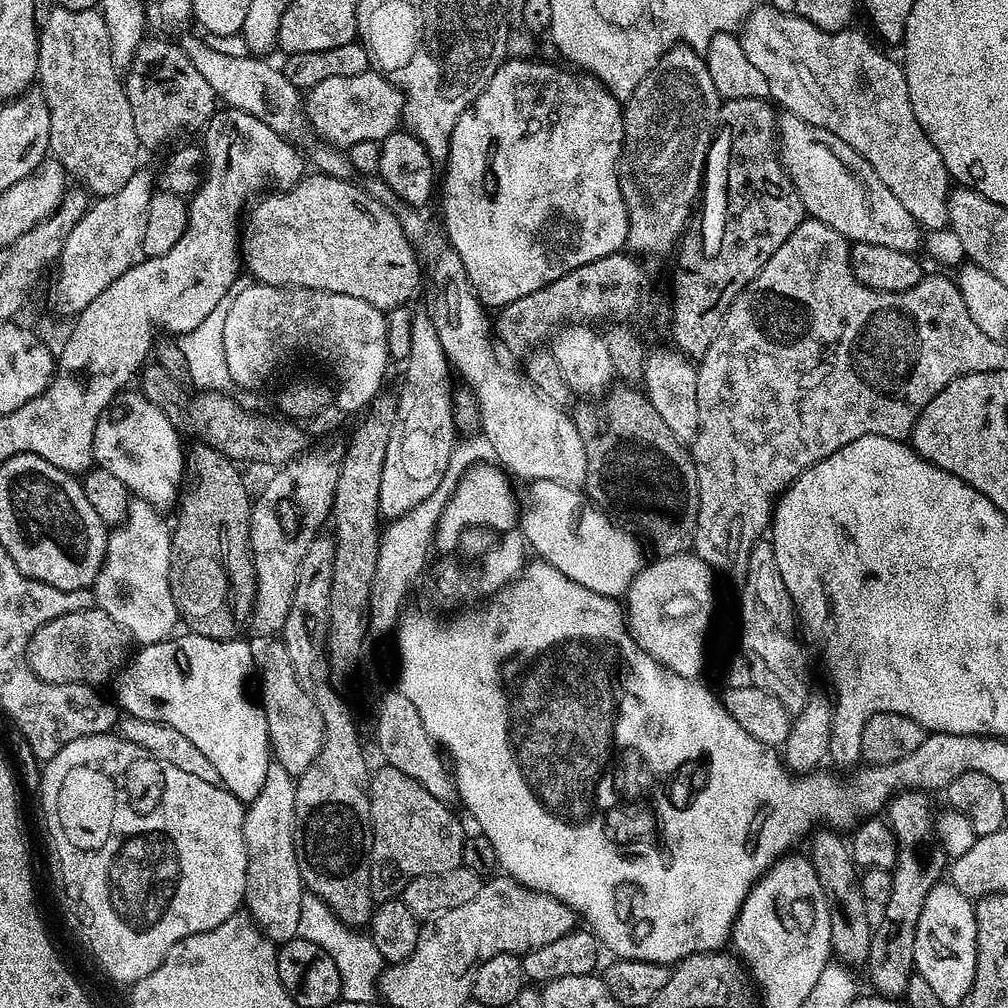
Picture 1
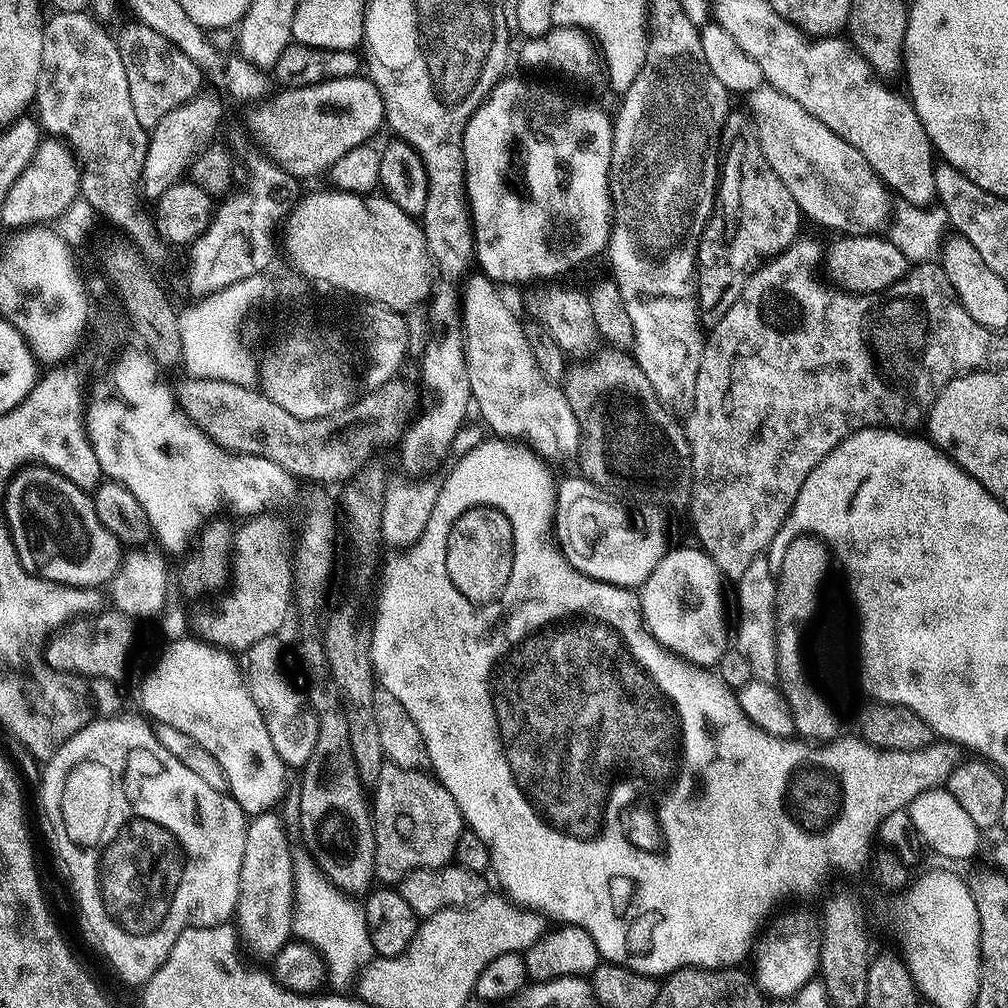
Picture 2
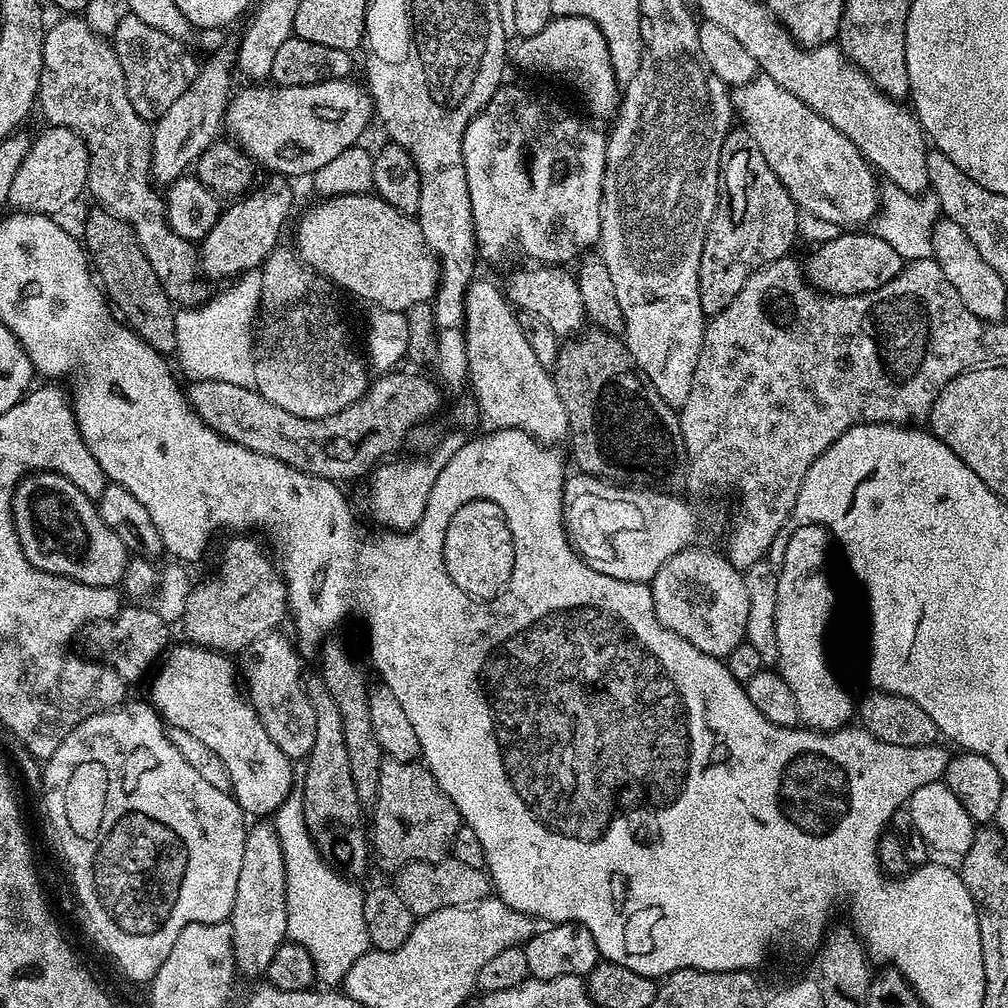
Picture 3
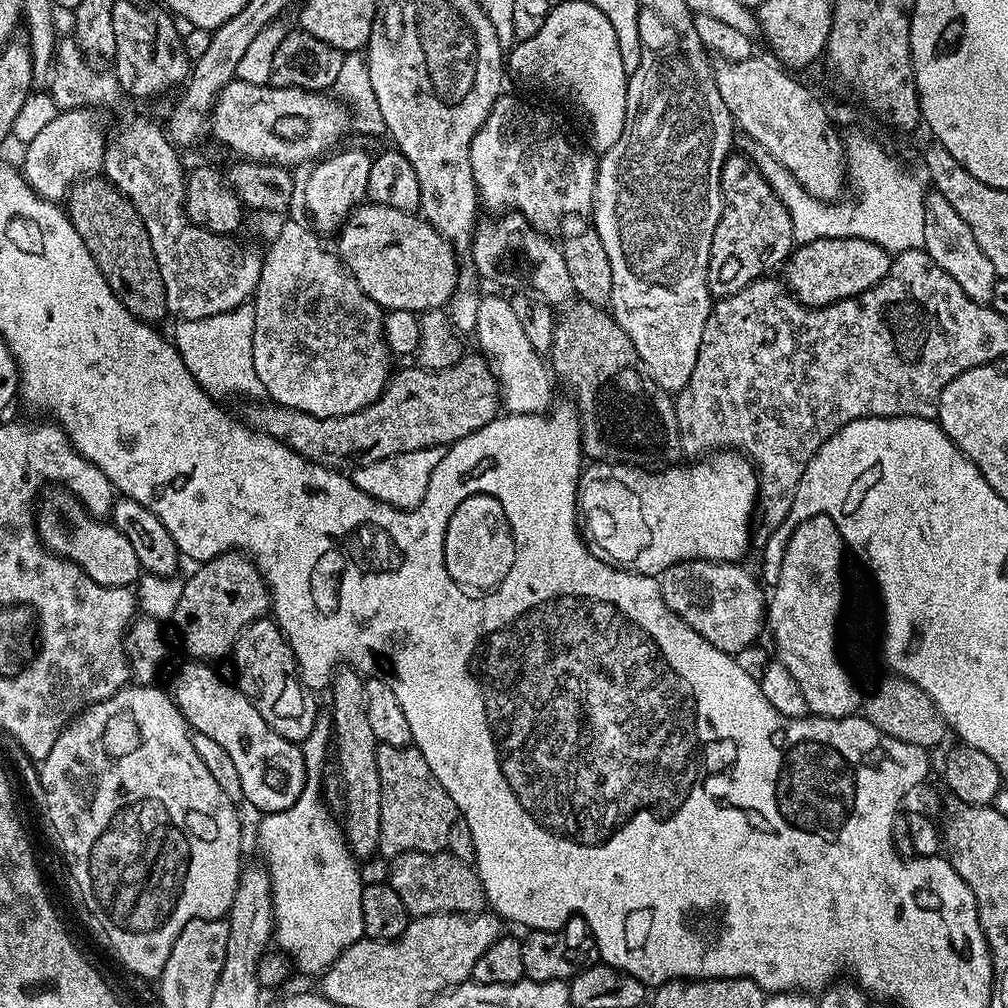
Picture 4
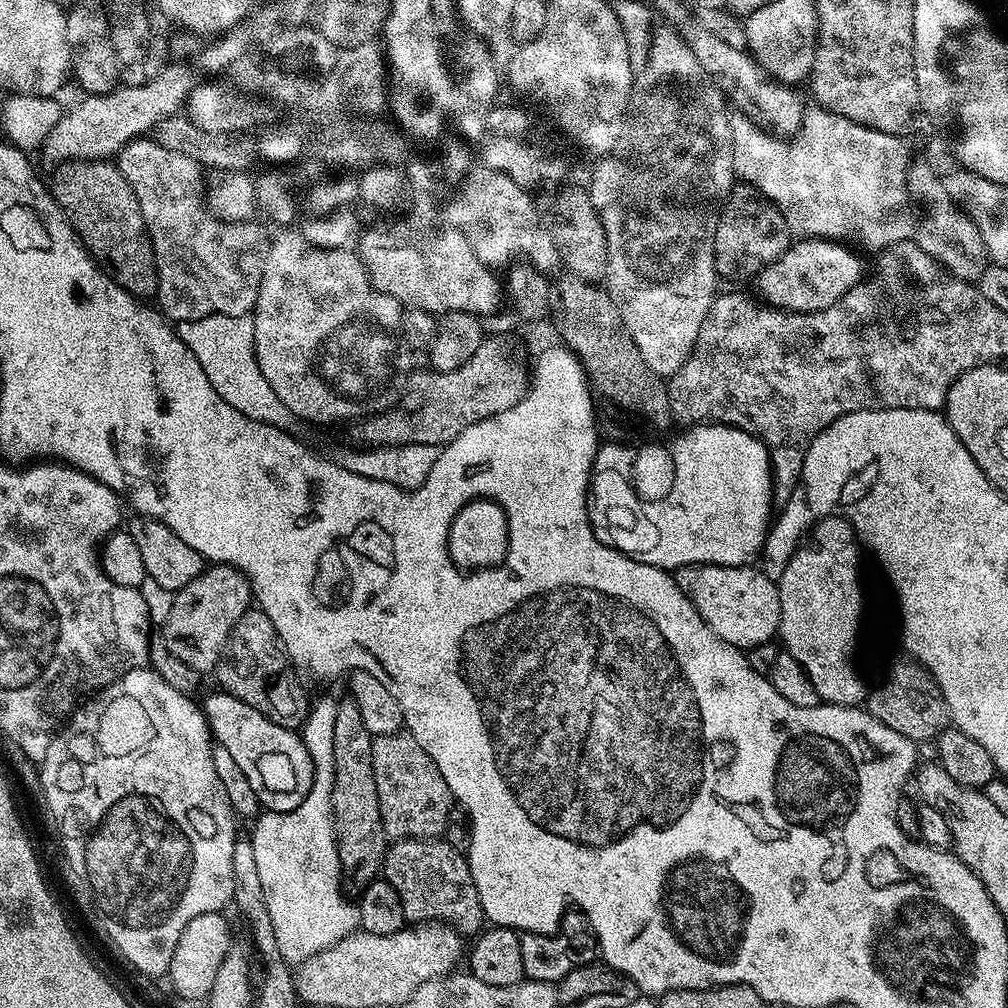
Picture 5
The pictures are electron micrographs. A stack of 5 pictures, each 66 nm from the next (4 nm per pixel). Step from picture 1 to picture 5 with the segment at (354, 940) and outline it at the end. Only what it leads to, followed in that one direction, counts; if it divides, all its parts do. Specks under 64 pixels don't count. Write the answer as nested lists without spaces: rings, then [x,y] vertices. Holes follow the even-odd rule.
[[[324,696],[321,700],[313,699],[311,701],[308,716],[304,719],[302,735],[304,737],[304,745],[312,759],[314,766],[314,778],[310,786],[310,794],[306,794],[306,798],[302,798],[302,802],[298,806],[294,806],[294,810],[289,812],[270,812],[265,811],[263,814],[255,817],[256,825],[252,828],[250,839],[254,846],[254,859],[258,865],[258,876],[262,878],[262,890],[266,894],[266,906],[270,914],[270,922],[274,922],[274,938],[278,938],[278,954],[282,954],[282,958],[290,966],[298,966],[302,962],[306,962],[306,958],[310,958],[314,954],[318,954],[322,950],[326,950],[330,946],[334,946],[334,942],[338,942],[344,936],[357,931],[360,928],[360,910],[355,903],[352,904],[348,900],[344,900],[344,892],[340,889],[342,885],[342,869],[340,859],[338,858],[338,846],[336,845],[336,831],[332,825],[332,791],[334,790],[334,722],[337,721],[338,700],[337,697]]]

